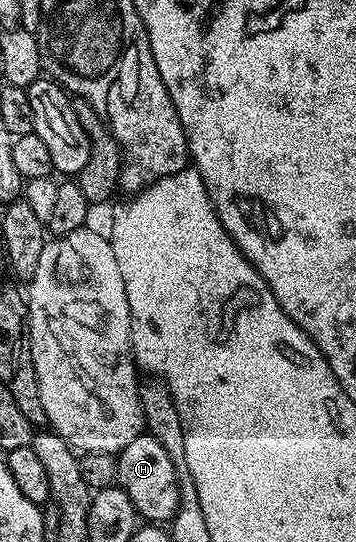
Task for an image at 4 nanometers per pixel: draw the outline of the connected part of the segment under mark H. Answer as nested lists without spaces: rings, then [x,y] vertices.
[[[143,431],[127,447],[116,454],[117,480],[116,484],[127,491],[127,499],[135,503],[138,518],[149,523],[169,523],[177,513],[181,502],[181,492],[177,482],[177,469],[173,466],[171,455],[163,451],[163,443],[155,439],[147,431]]]

